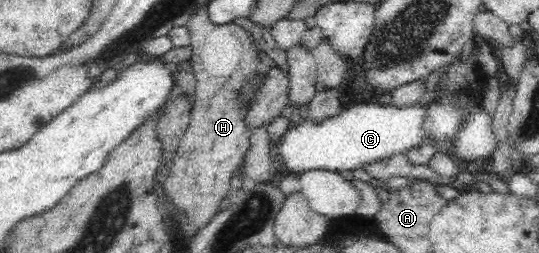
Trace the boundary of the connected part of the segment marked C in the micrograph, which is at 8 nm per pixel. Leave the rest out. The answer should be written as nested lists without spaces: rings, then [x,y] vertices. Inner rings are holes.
[[[374,102],[342,109],[325,121],[304,117],[297,125],[287,127],[278,141],[269,143],[271,167],[279,169],[279,176],[298,175],[316,169],[340,173],[364,169],[366,165],[382,162],[398,153],[407,153],[423,142],[432,142],[424,129],[427,108],[420,103],[399,108]]]

